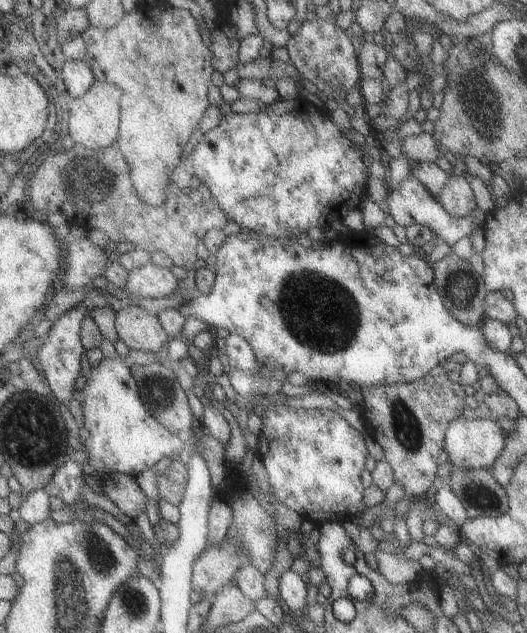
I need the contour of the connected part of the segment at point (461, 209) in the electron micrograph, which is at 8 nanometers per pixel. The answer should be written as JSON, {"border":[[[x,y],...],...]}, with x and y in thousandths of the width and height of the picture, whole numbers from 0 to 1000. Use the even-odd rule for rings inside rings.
{"border":[[[854,275],[829,310],[831,321],[858,343],[880,343],[901,329],[894,295],[880,276]]]}

